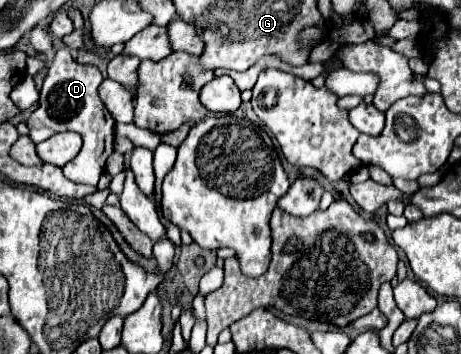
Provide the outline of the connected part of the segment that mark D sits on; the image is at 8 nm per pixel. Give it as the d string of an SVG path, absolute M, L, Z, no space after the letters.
M68 46L60 48L52 64L48 66L48 74L40 90L38 108L32 112L30 120L26 122L30 128L32 142L42 142L44 134L56 134L64 130L78 132L84 140L84 146L80 154L64 166L64 176L72 182L92 184L92 186L98 184L106 168L106 160L114 152L114 124L116 122L98 96L100 82L102 82L102 74L94 64L80 64L72 58Z

